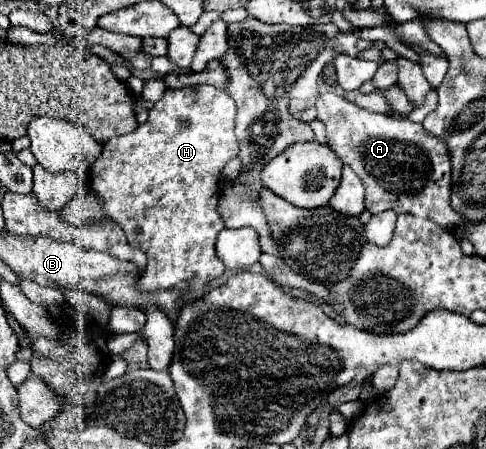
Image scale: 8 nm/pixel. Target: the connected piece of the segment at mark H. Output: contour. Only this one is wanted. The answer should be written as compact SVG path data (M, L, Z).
M198 85L194 89L168 89L166 95L152 107L148 121L138 125L130 135L110 139L100 157L94 161L90 187L102 199L106 213L124 229L128 243L146 253L146 271L140 277L142 291L172 289L178 281L192 283L194 291L188 299L202 299L210 281L218 279L226 267L216 259L216 235L224 223L216 211L218 181L222 167L238 155L238 139L234 135L236 103L226 93L212 85Z

